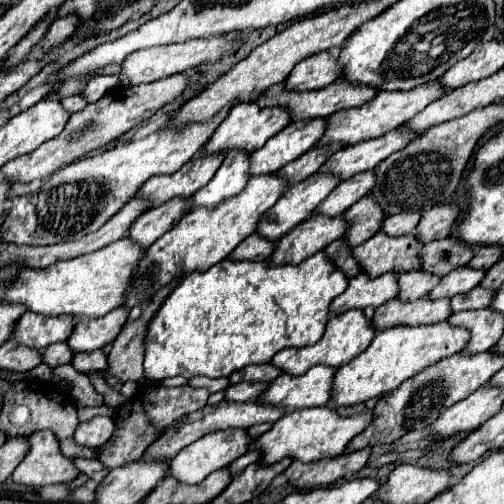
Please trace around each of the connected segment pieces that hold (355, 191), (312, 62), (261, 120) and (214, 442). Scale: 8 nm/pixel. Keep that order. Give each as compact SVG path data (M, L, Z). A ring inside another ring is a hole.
M374 170L360 172L348 180L342 180L340 186L318 206L314 214L326 214L326 216L340 216L344 210L348 210L356 200L370 194L370 190L376 184Z
M324 50L324 52L318 52L314 56L308 56L300 64L296 64L292 74L286 80L286 88L288 90L318 90L318 88L332 84L338 78L340 78L340 64L336 64L336 56L332 52Z
M242 102L234 106L228 114L228 118L218 126L214 136L208 140L204 154L214 154L214 152L228 152L234 148L242 148L248 152L254 152L266 144L268 138L278 134L282 128L286 128L292 122L290 112L284 110L284 106L272 106L272 108L260 108L256 102Z
M226 428L226 430L216 430L216 432L208 432L204 434L202 438L198 438L192 446L186 446L182 448L176 458L172 458L170 462L170 474L174 478L178 478L180 482L186 482L186 484L198 484L202 482L208 474L232 464L236 458L240 458L242 454L248 452L248 444L252 444L252 438L248 434L246 428Z

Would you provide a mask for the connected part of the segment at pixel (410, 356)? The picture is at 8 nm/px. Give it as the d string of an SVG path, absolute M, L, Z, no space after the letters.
M448 320L436 324L422 326L394 326L388 330L380 330L372 344L350 360L348 366L342 366L334 376L332 402L336 406L352 406L366 402L374 396L388 394L398 388L410 376L422 372L424 368L436 364L438 360L462 352L470 340L470 332L460 326L450 326Z

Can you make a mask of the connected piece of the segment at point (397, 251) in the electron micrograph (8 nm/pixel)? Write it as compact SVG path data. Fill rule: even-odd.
M378 232L356 246L354 256L372 278L390 270L420 270L420 240L416 234L388 236L386 232Z

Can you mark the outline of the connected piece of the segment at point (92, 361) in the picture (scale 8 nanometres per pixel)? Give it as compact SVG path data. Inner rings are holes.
M96 350L96 352L86 352L86 354L76 354L72 366L78 372L92 372L92 370L106 370L108 368L108 356L104 354L104 350Z

